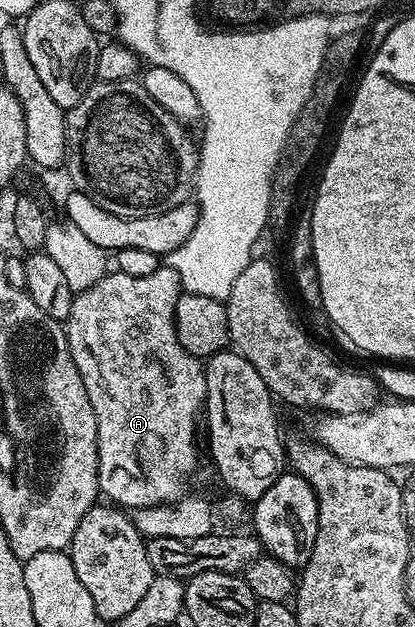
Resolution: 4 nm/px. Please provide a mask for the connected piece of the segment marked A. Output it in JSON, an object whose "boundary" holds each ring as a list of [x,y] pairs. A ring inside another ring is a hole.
{"boundary":[[[159,266],[155,270],[155,274],[146,274],[144,278],[131,278],[127,274],[118,272],[116,270],[110,271],[101,280],[95,282],[89,289],[76,293],[73,297],[73,305],[69,317],[63,321],[65,330],[65,337],[67,338],[67,346],[71,350],[71,358],[75,362],[75,366],[79,370],[79,374],[83,378],[83,386],[87,390],[87,398],[91,398],[91,410],[95,410],[95,422],[97,423],[97,486],[102,497],[105,496],[106,501],[112,502],[114,505],[122,506],[127,510],[134,510],[136,508],[149,508],[157,505],[172,505],[174,502],[182,499],[183,493],[181,491],[185,488],[185,479],[192,474],[197,468],[197,420],[199,424],[199,417],[202,415],[205,407],[205,370],[202,361],[198,357],[187,354],[187,350],[183,350],[183,346],[179,346],[179,338],[175,334],[175,302],[182,294],[182,284],[180,282],[179,274],[168,266]]]}

